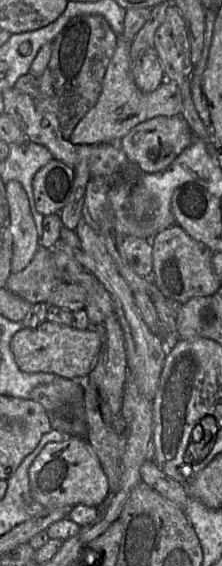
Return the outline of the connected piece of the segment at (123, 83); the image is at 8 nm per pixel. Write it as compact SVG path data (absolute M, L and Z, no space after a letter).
M118 35L114 54L103 78L99 98L71 133L68 140L72 144L118 143L139 123L158 116L173 117L181 114L182 96L174 81L165 79L156 90L150 93L142 92L137 87L132 76L131 42Z

